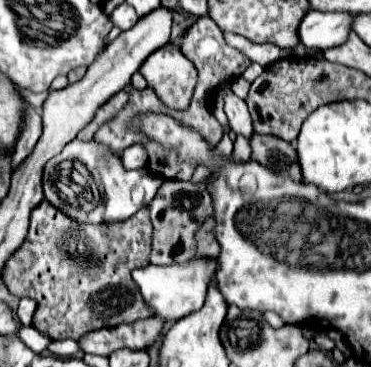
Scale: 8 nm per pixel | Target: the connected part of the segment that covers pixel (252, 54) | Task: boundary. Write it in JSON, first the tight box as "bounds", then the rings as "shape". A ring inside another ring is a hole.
{"bounds":[223,32,292,66],"shape":[[[232,32],[223,34],[226,38],[226,42],[232,46],[232,48],[238,48],[240,52],[244,52],[248,58],[252,58],[254,62],[262,64],[262,66],[270,66],[274,60],[282,60],[282,58],[288,58],[292,52],[290,50],[282,50],[274,44],[252,44],[250,40],[242,38],[242,36],[236,36]]]}

